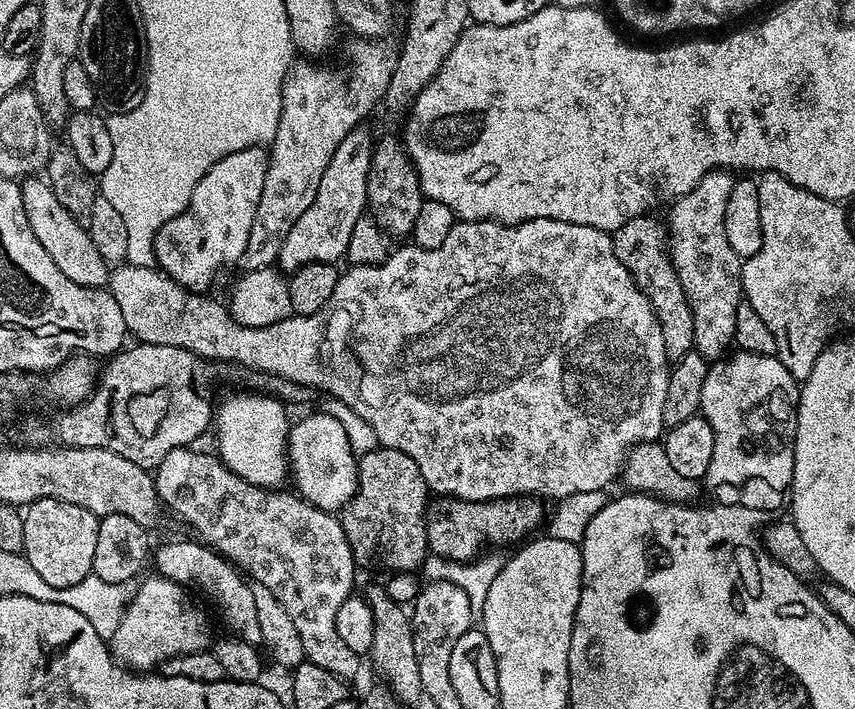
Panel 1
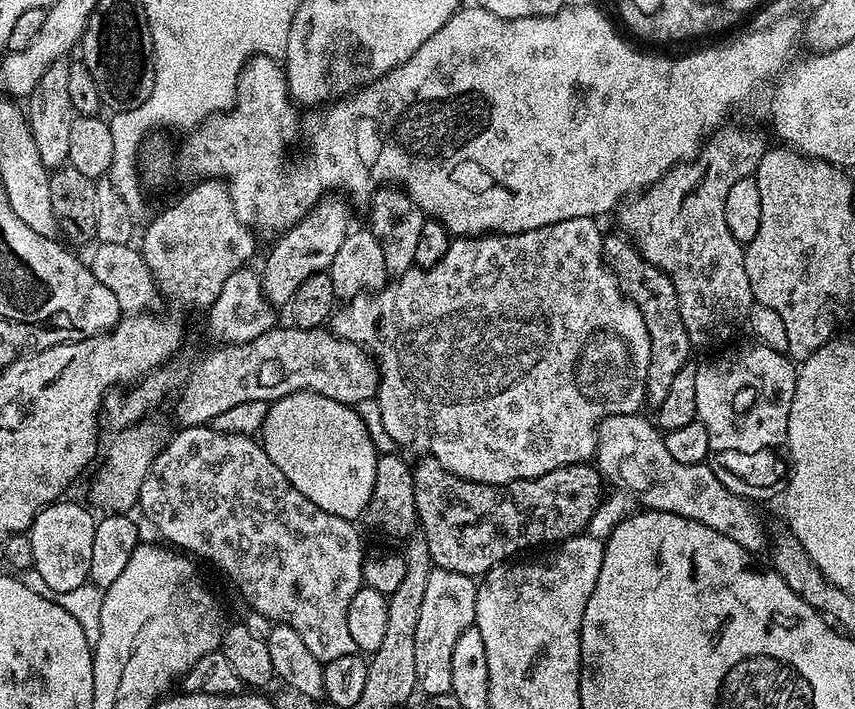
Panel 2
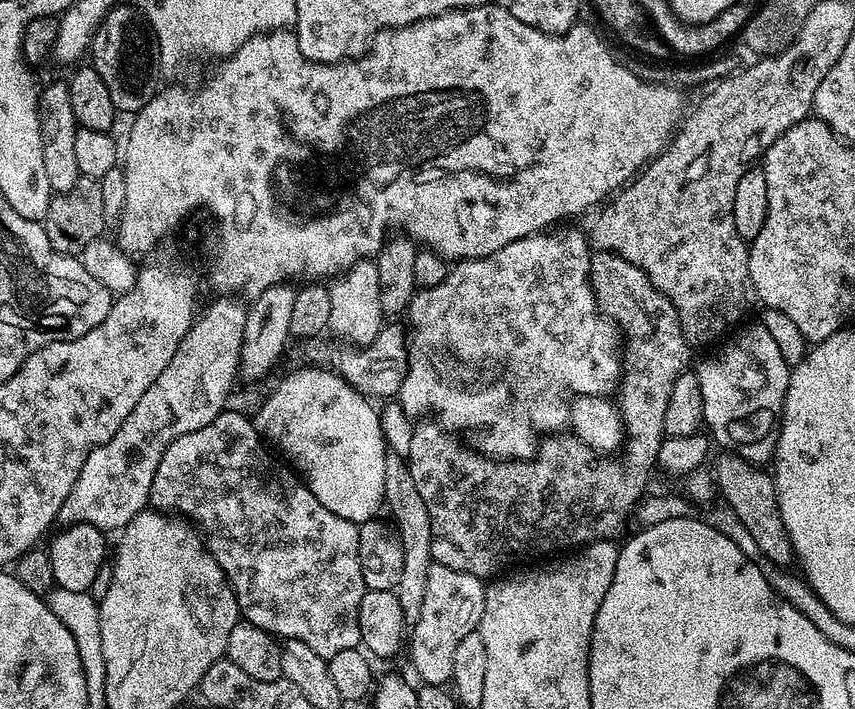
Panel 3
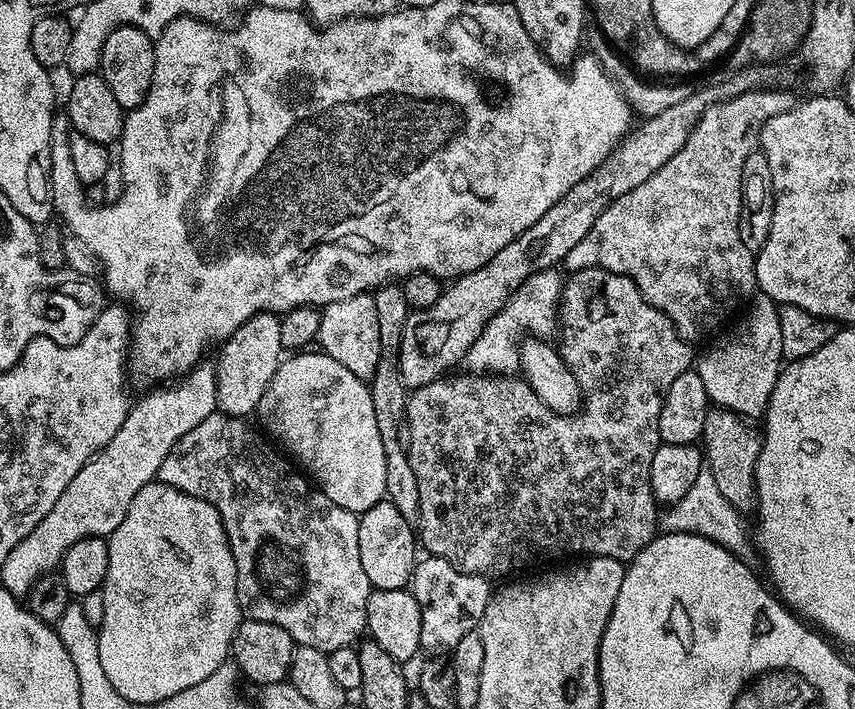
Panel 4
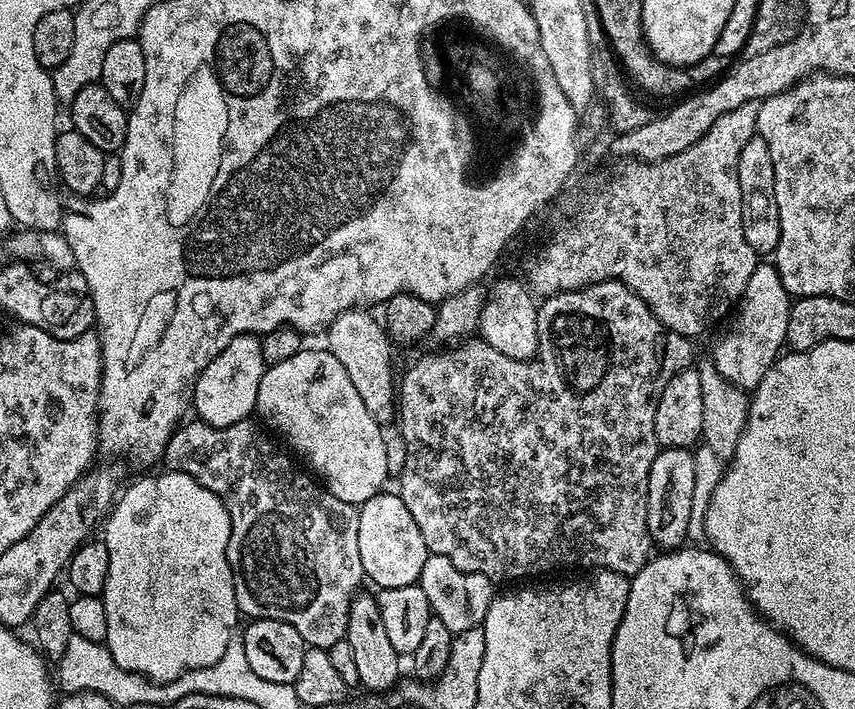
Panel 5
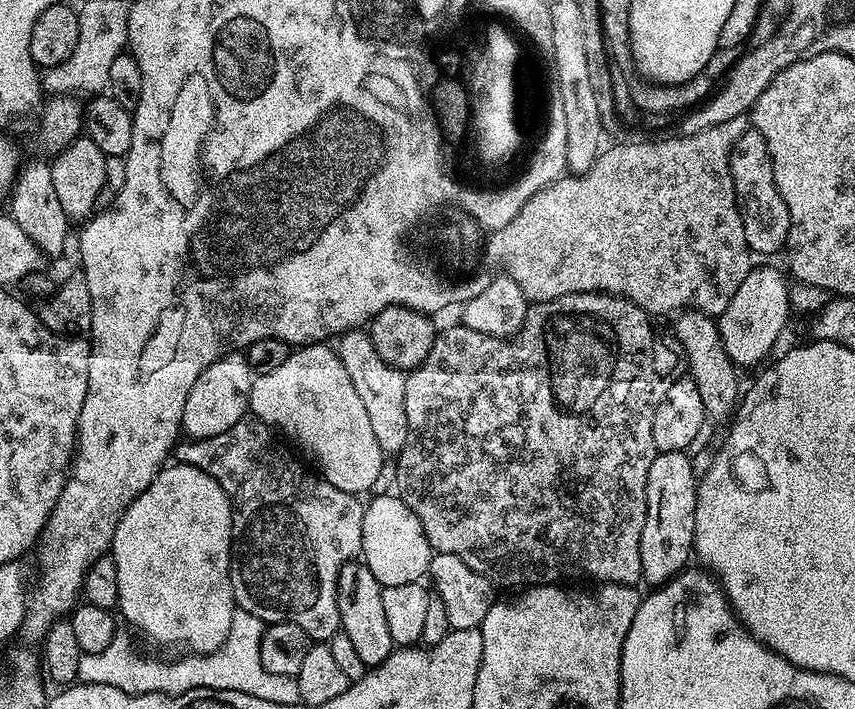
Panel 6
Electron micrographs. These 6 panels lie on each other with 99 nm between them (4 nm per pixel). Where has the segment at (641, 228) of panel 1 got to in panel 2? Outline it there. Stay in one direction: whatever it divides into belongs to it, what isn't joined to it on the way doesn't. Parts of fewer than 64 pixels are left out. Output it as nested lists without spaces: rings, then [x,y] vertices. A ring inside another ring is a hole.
[[[605,235],[602,255],[605,263],[620,280],[620,288],[624,295],[635,302],[645,319],[646,330],[649,331],[651,340],[646,400],[649,405],[655,406],[662,402],[662,398],[666,398],[674,374],[678,374],[678,370],[682,370],[682,366],[690,360],[688,331],[682,322],[678,294],[674,290],[672,279],[662,270],[658,270],[645,256],[641,256],[635,244],[627,236]]]

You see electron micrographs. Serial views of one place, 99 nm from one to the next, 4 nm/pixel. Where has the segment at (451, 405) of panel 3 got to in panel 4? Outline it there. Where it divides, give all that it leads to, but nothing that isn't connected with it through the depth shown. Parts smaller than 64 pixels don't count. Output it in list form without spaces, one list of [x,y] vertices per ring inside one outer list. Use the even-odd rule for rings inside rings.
[[[547,268],[538,274],[534,274],[522,282],[516,293],[509,298],[506,306],[490,318],[486,330],[470,346],[470,350],[464,355],[462,364],[472,374],[500,374],[505,370],[516,370],[520,367],[520,355],[522,341],[528,331],[533,337],[548,338],[558,328],[558,313],[562,299],[562,276],[559,276],[556,268]]]

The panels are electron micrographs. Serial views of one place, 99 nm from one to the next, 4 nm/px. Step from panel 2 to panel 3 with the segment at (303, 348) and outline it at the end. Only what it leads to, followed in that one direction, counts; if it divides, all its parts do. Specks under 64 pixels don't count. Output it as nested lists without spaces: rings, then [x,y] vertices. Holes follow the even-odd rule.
[[[396,322],[381,328],[378,338],[363,346],[341,346],[331,342],[332,344],[324,344],[321,348],[312,348],[308,352],[309,358],[312,359],[309,361],[316,366],[327,366],[363,396],[395,397],[408,369],[408,346],[405,333],[400,333],[399,326],[394,323]]]

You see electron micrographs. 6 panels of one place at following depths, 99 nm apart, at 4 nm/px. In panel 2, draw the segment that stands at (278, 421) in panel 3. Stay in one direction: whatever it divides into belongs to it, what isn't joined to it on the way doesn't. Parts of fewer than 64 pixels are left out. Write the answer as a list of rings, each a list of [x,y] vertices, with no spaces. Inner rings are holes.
[[[314,392],[292,393],[267,405],[268,413],[264,416],[264,425],[260,428],[259,443],[264,453],[286,474],[290,486],[298,490],[298,494],[306,494],[314,506],[326,510],[326,514],[334,514],[343,520],[359,521],[368,511],[370,494],[374,490],[374,470],[378,459],[378,451],[372,445],[372,436],[364,425],[355,407],[338,402],[334,398],[326,398]]]

